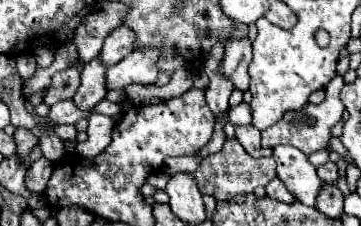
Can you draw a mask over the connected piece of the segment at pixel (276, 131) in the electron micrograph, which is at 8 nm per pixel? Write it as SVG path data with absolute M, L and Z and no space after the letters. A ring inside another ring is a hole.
M334 75L334 81L330 81L326 85L326 99L320 105L304 105L304 109L300 111L288 111L284 113L284 117L274 123L272 127L262 131L262 145L264 147L276 147L276 145L292 145L300 151L304 151L306 155L326 149L328 147L328 139L330 139L330 129L334 123L338 123L342 119L344 113L344 105L340 105L340 89L344 87L344 81L340 75Z

